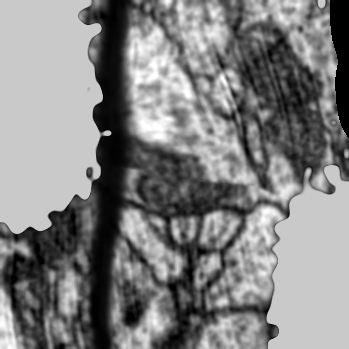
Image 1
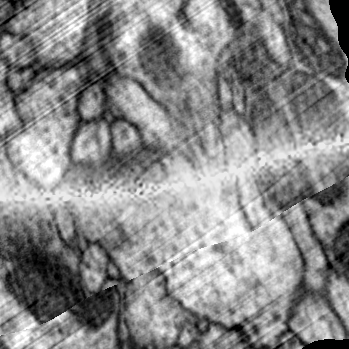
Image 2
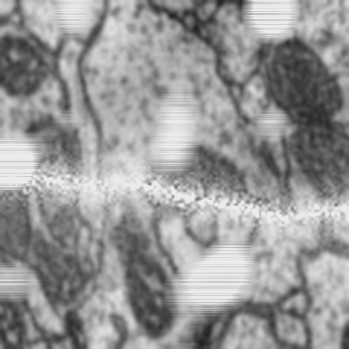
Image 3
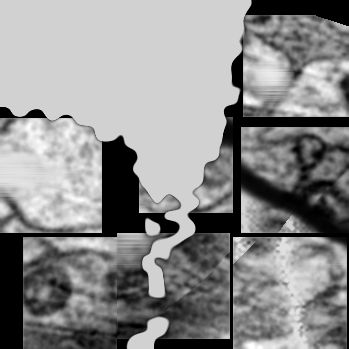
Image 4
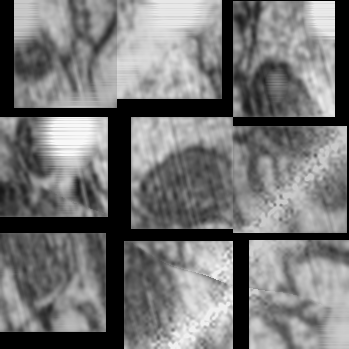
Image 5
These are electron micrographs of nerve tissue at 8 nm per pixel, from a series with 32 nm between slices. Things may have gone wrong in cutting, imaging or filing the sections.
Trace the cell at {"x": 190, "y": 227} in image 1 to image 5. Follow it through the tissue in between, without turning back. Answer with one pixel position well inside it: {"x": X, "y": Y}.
{"x": 167, "y": 249}

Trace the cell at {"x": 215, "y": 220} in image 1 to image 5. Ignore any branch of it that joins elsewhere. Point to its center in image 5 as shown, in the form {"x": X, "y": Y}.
{"x": 205, "y": 253}

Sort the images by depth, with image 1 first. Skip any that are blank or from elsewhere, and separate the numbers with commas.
1, 2, 3, 4, 5

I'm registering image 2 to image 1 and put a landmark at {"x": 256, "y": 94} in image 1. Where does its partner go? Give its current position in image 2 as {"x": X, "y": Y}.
{"x": 66, "y": 268}

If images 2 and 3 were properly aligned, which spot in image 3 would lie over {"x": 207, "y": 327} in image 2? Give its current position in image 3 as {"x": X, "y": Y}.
{"x": 185, "y": 15}

